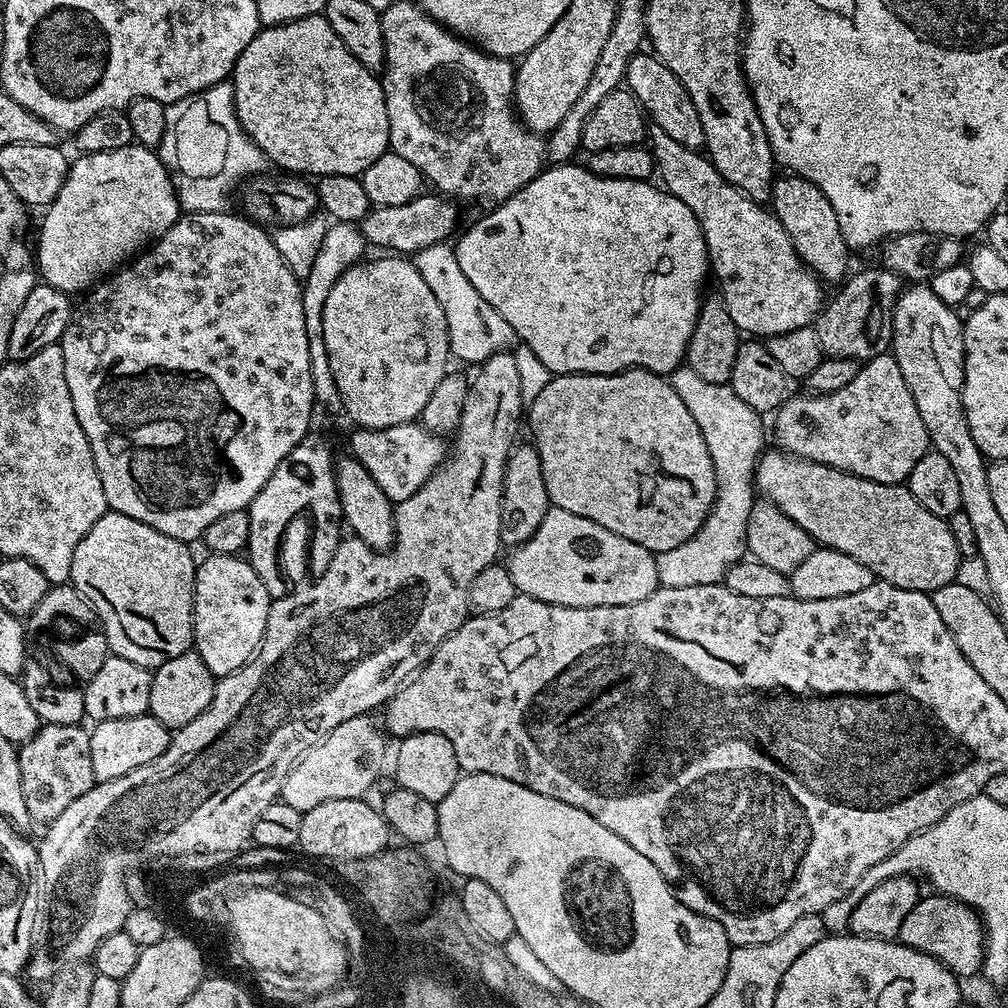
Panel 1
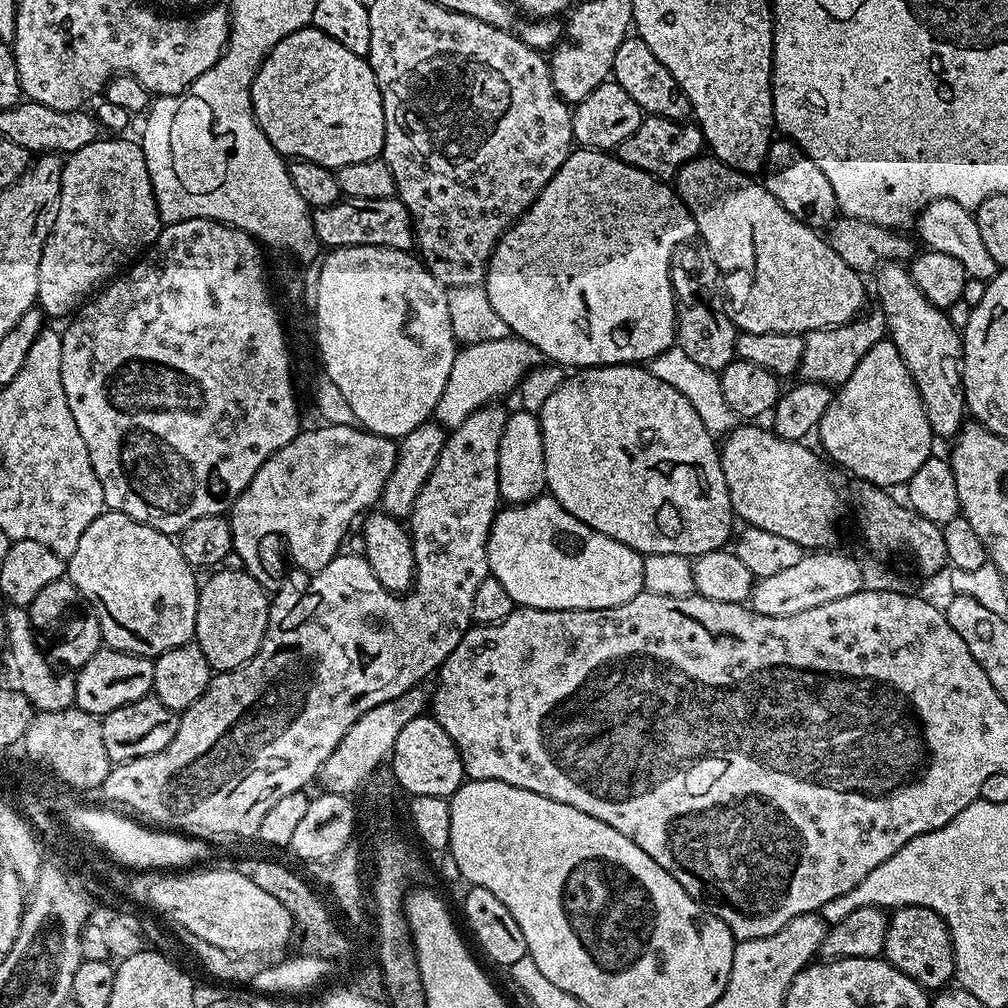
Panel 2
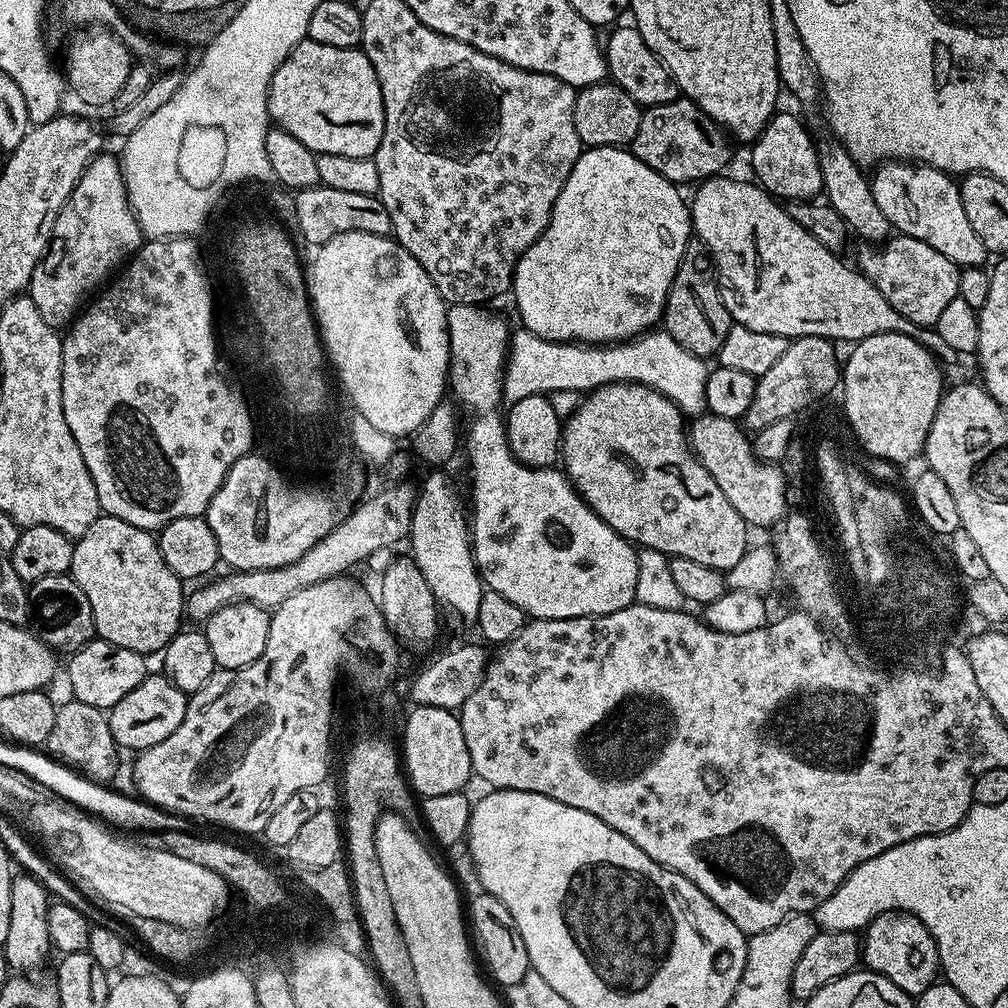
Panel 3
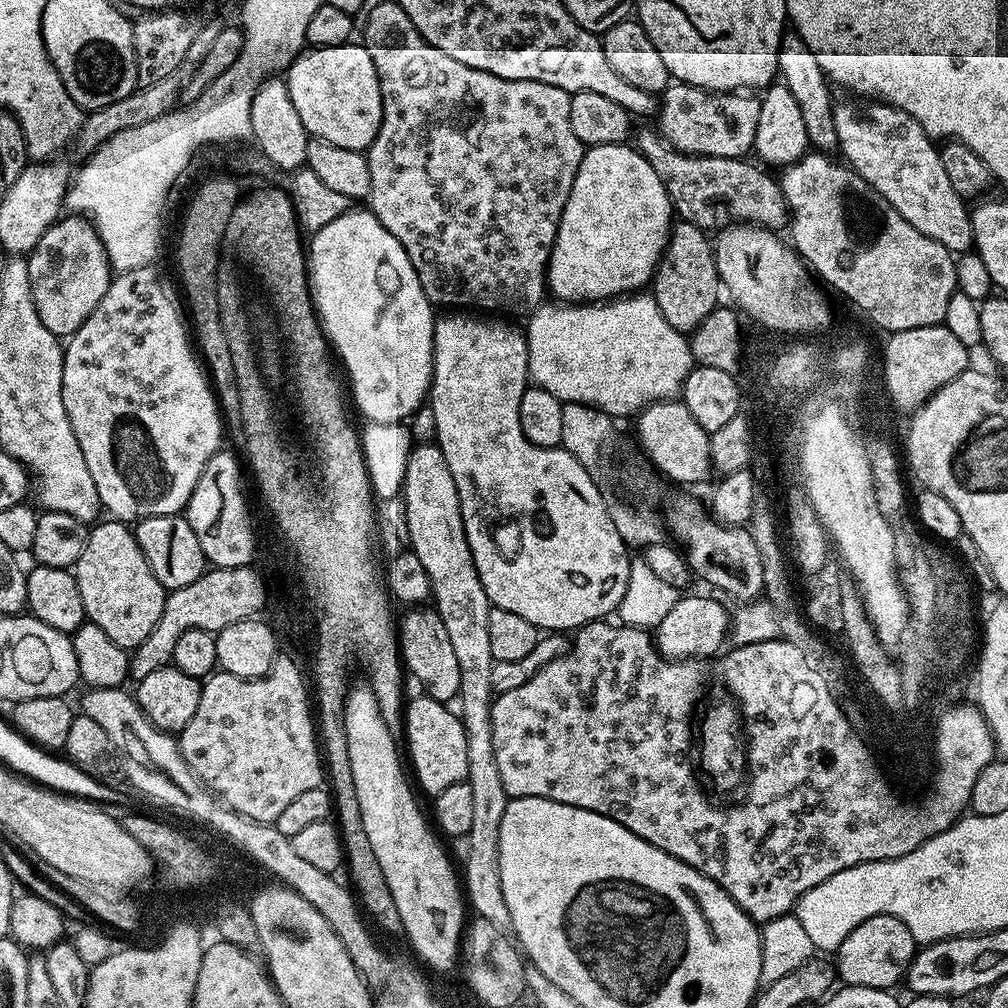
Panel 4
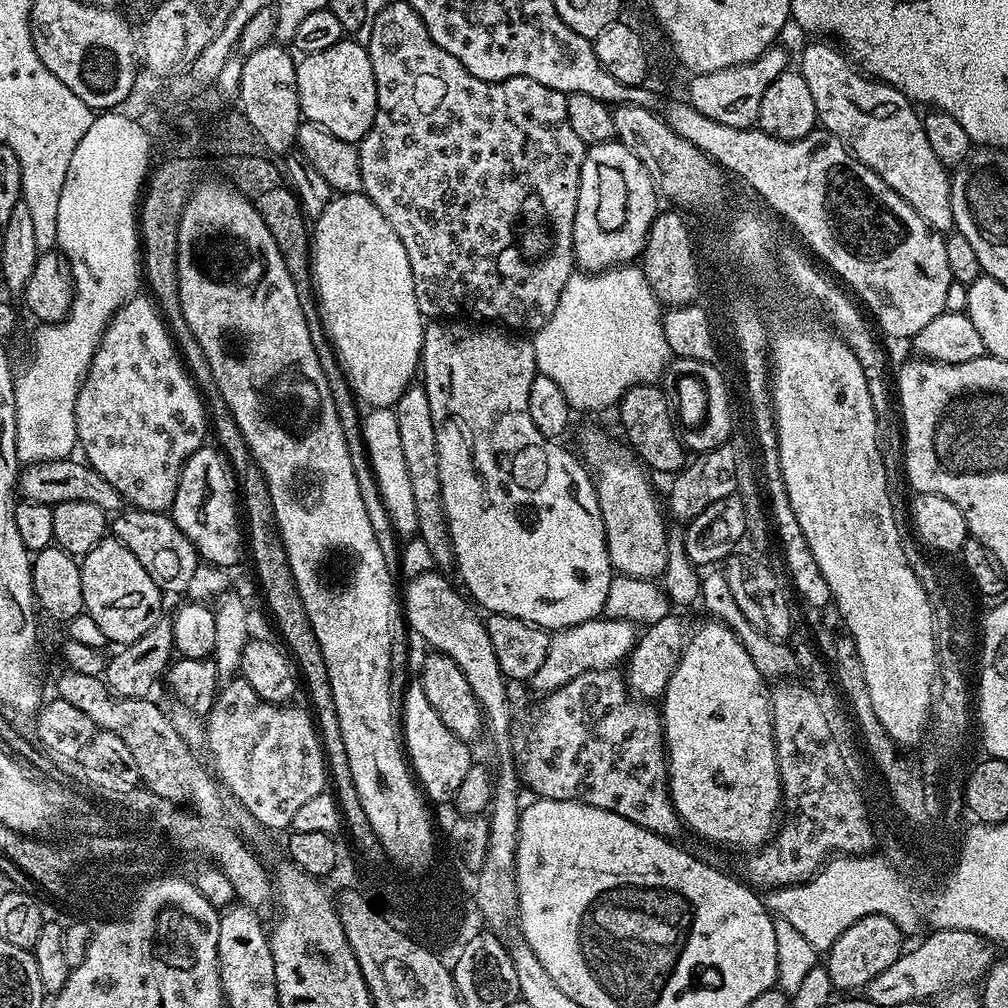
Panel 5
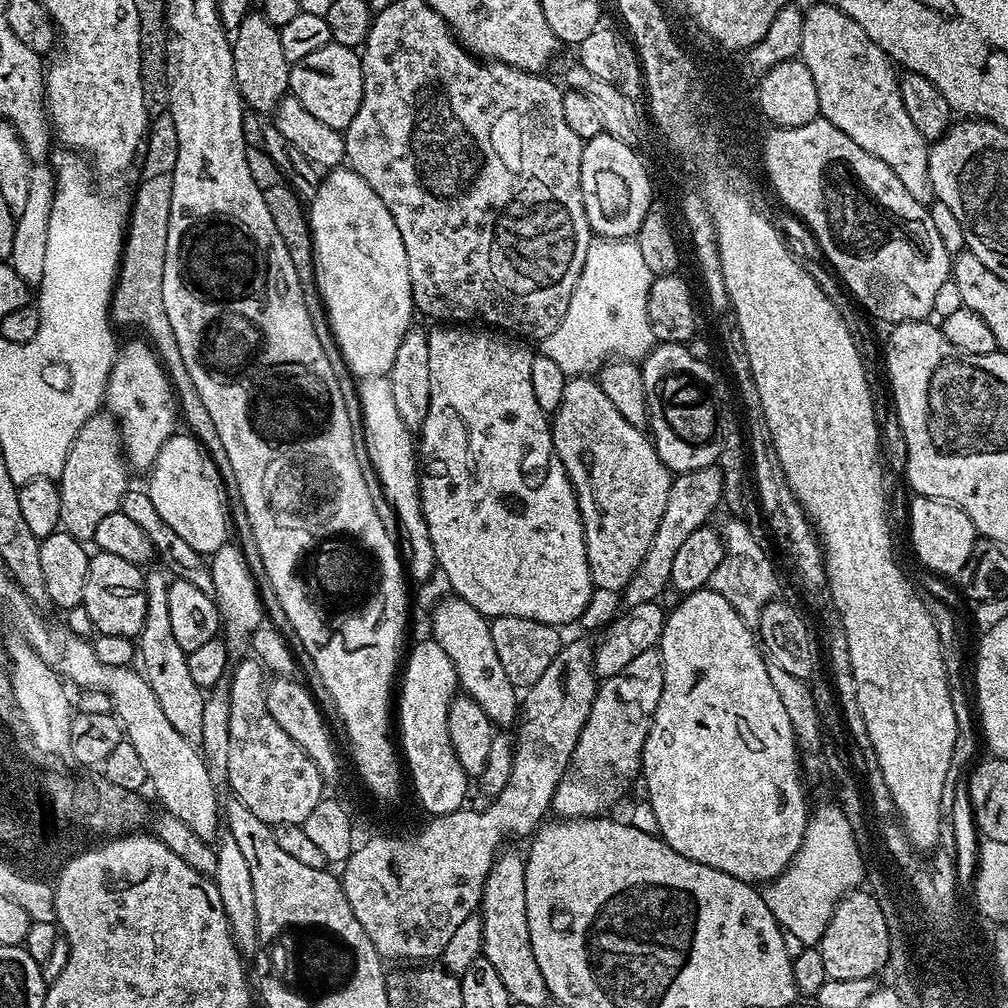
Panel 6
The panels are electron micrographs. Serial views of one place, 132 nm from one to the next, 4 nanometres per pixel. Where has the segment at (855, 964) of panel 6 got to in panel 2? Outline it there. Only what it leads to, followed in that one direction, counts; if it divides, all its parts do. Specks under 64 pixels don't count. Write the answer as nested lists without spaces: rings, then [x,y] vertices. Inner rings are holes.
[[[926,906],[897,907],[888,917],[883,955],[925,990],[939,990],[955,977],[955,954],[946,922]]]

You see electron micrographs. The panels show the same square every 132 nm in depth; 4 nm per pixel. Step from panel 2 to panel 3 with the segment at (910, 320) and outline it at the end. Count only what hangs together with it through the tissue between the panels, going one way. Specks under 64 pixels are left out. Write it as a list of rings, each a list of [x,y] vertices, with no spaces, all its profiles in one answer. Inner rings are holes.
[[[832,138],[827,139],[824,141],[821,139],[817,143],[819,166],[822,169],[823,193],[827,203],[838,211],[839,216],[847,222],[849,229],[855,235],[857,233],[860,236],[865,236],[868,240],[887,241],[892,227],[886,216],[882,214],[878,204],[874,202],[871,183],[867,175],[862,175],[861,165],[856,163],[843,144]]]

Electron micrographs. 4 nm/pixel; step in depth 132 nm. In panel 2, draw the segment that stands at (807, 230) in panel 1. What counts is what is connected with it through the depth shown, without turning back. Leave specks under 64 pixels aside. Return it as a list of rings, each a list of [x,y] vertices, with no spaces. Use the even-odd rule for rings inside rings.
[[[787,138],[773,139],[772,145],[768,147],[768,156],[764,159],[762,169],[762,183],[794,218],[798,218],[803,224],[820,230],[832,223],[838,215],[834,189],[818,165],[804,153],[793,140]]]

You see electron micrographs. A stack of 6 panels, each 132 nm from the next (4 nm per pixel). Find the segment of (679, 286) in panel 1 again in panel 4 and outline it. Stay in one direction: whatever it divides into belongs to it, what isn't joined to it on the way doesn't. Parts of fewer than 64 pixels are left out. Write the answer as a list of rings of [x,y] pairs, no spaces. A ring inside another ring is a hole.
[[[627,143],[598,144],[589,147],[578,166],[578,174],[574,178],[570,198],[566,198],[566,206],[562,210],[558,234],[548,259],[547,291],[551,295],[553,292],[557,296],[555,299],[560,302],[607,302],[613,298],[639,293],[643,289],[640,287],[643,284],[645,287],[652,277],[656,275],[656,266],[660,263],[661,256],[664,255],[664,248],[668,244],[669,236],[672,235],[673,223],[674,213],[670,198],[666,194],[666,186],[662,186],[662,178],[658,178],[658,174],[654,174],[654,166],[650,166],[650,162],[646,162],[646,158],[641,152],[636,151],[635,147],[629,146]]]

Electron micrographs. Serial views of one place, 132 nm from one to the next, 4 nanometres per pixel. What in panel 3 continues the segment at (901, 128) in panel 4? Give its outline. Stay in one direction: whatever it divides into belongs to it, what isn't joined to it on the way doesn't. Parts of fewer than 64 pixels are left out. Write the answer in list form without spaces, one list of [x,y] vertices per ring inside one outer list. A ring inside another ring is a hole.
[[[884,162],[876,170],[870,176],[874,202],[899,235],[926,242],[960,268],[979,268],[989,259],[986,246],[966,218],[960,185],[949,173],[919,162]]]

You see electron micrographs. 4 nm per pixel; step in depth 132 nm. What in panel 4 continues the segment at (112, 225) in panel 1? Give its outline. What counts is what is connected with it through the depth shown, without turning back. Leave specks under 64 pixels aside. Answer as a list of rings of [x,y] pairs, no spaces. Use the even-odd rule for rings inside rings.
[[[76,214],[63,217],[65,224],[80,240],[67,240],[64,236],[49,234],[38,242],[38,246],[27,257],[30,270],[30,286],[34,290],[34,306],[42,326],[58,338],[73,336],[82,322],[94,314],[94,306],[102,302],[102,294],[110,286],[114,269],[104,252],[104,243],[100,240],[91,220]]]

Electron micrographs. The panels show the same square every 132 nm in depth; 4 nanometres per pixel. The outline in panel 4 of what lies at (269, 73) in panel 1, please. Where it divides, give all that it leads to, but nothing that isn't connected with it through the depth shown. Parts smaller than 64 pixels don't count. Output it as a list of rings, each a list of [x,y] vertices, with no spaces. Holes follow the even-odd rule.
[[[363,43],[309,47],[288,67],[286,79],[290,102],[294,102],[309,137],[359,152],[371,146],[382,122],[382,94],[374,62]]]

